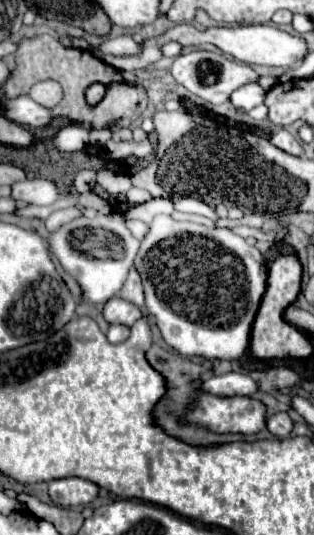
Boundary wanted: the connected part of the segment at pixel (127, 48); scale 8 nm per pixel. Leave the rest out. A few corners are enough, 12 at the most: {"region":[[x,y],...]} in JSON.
{"region":[[129,35],[103,41],[101,49],[113,55],[133,55],[139,45]]}

